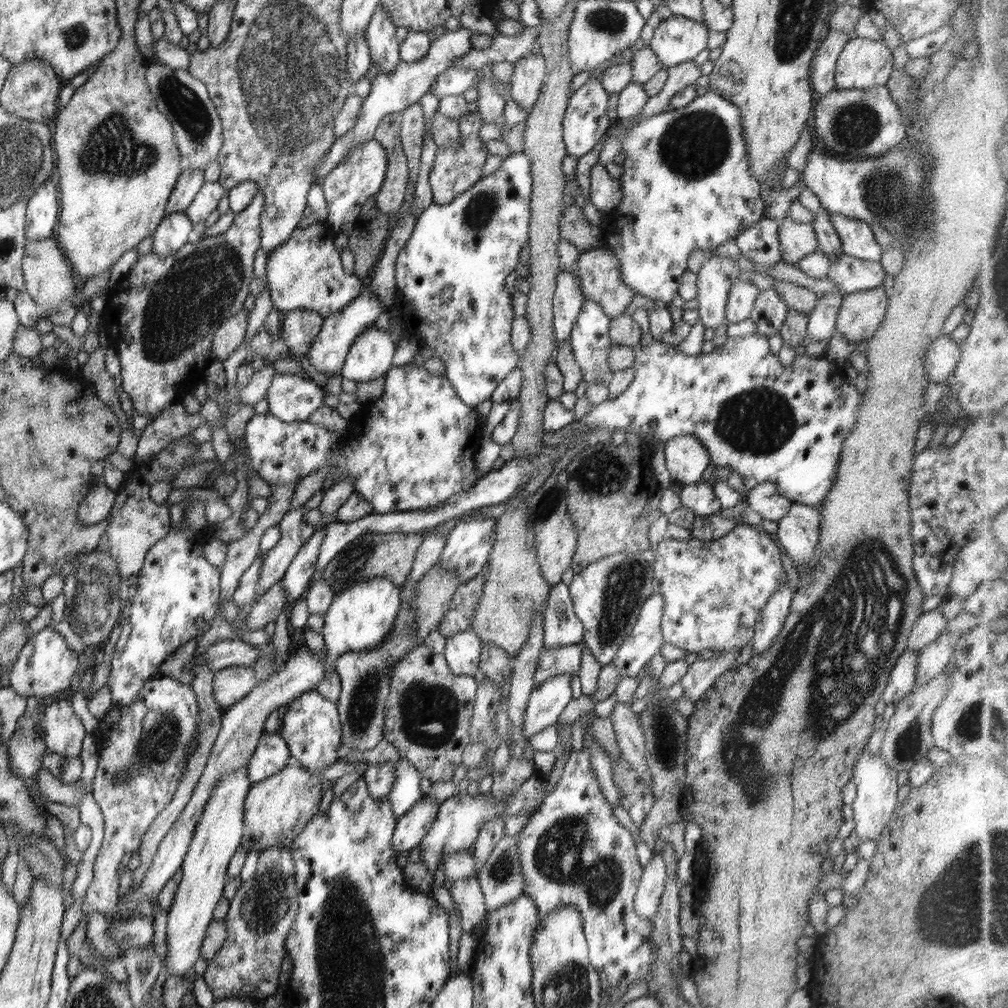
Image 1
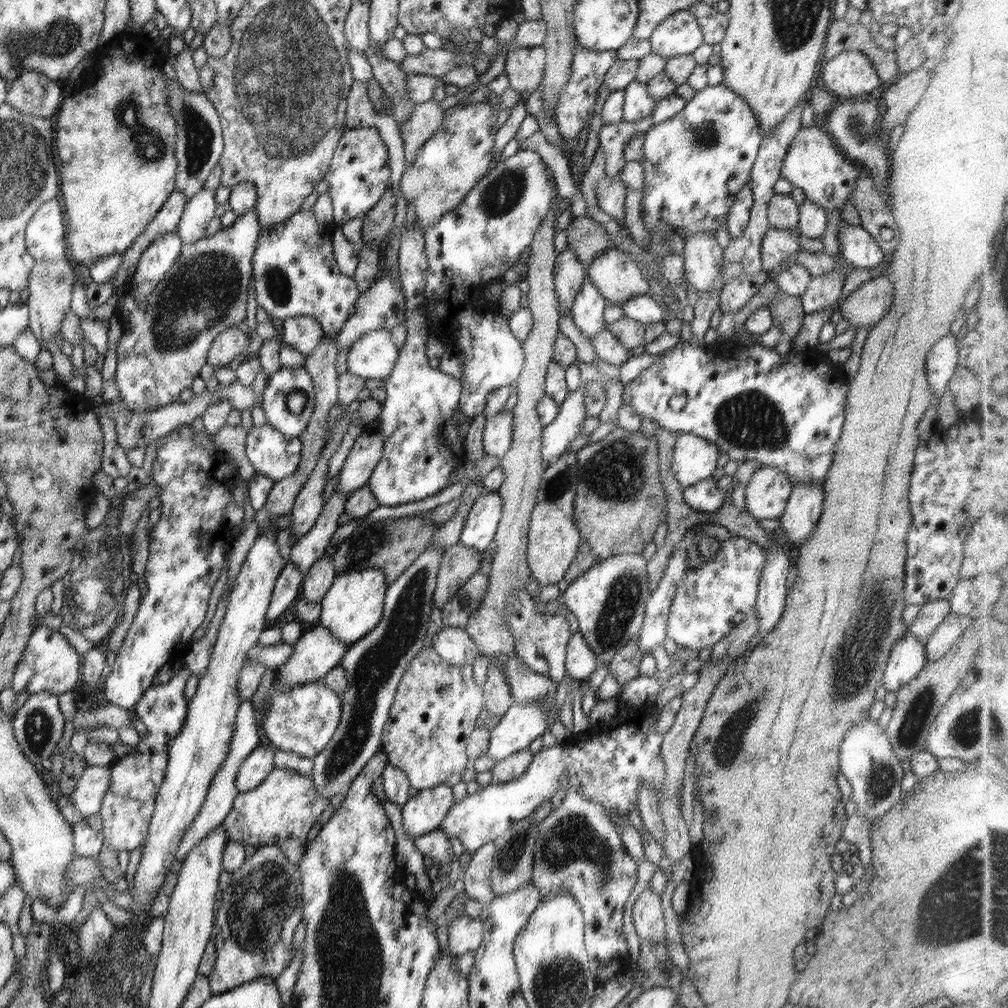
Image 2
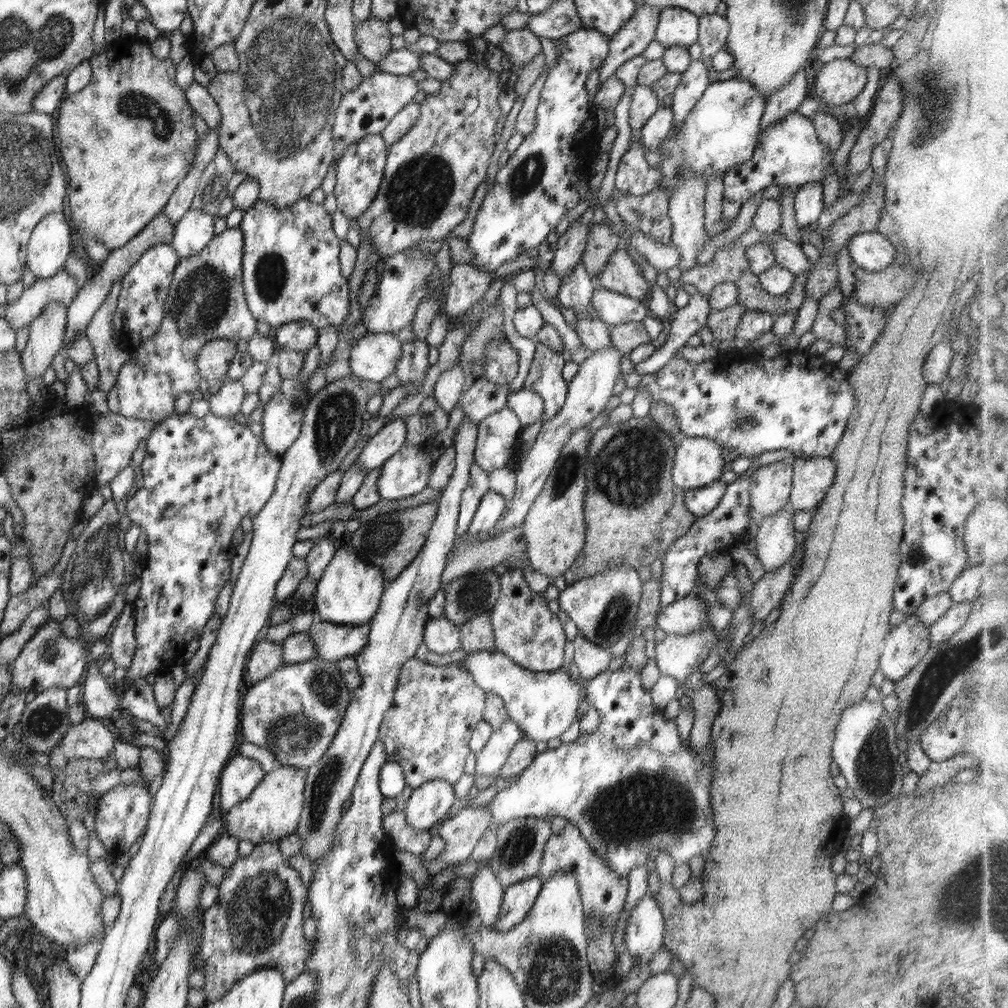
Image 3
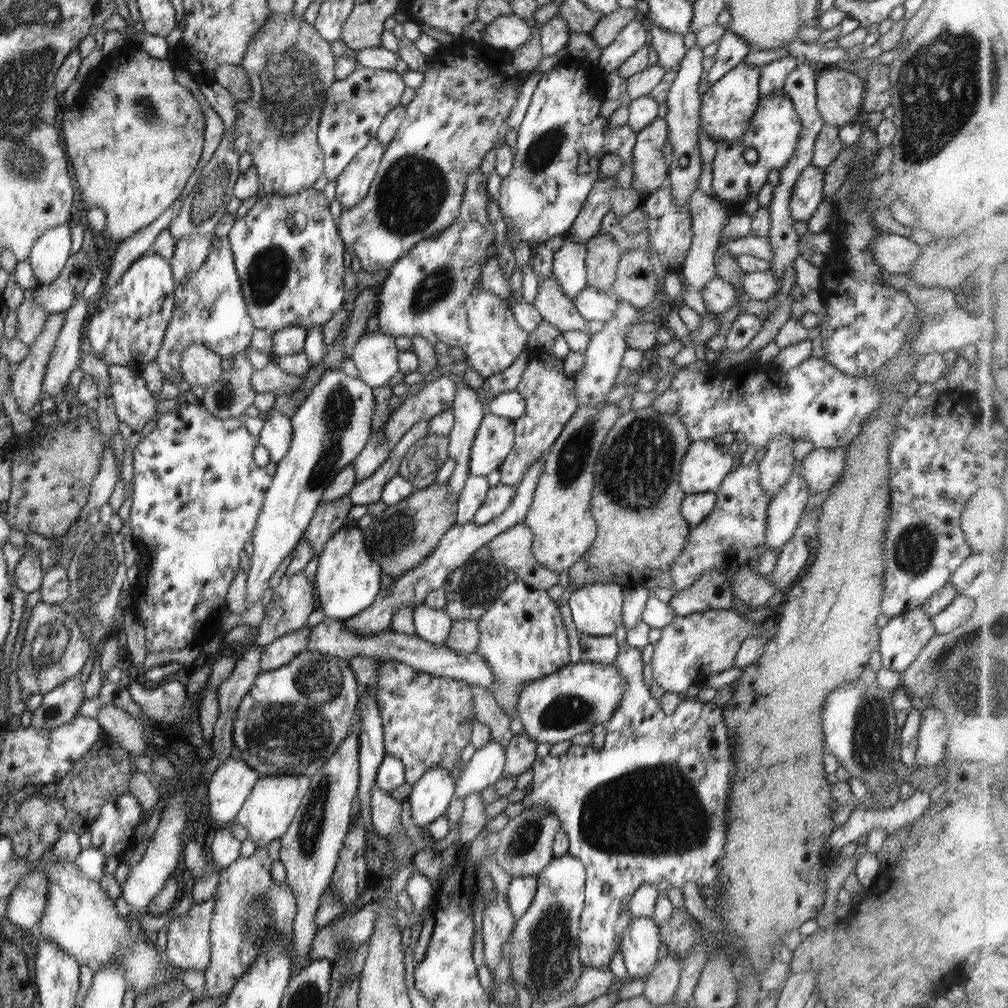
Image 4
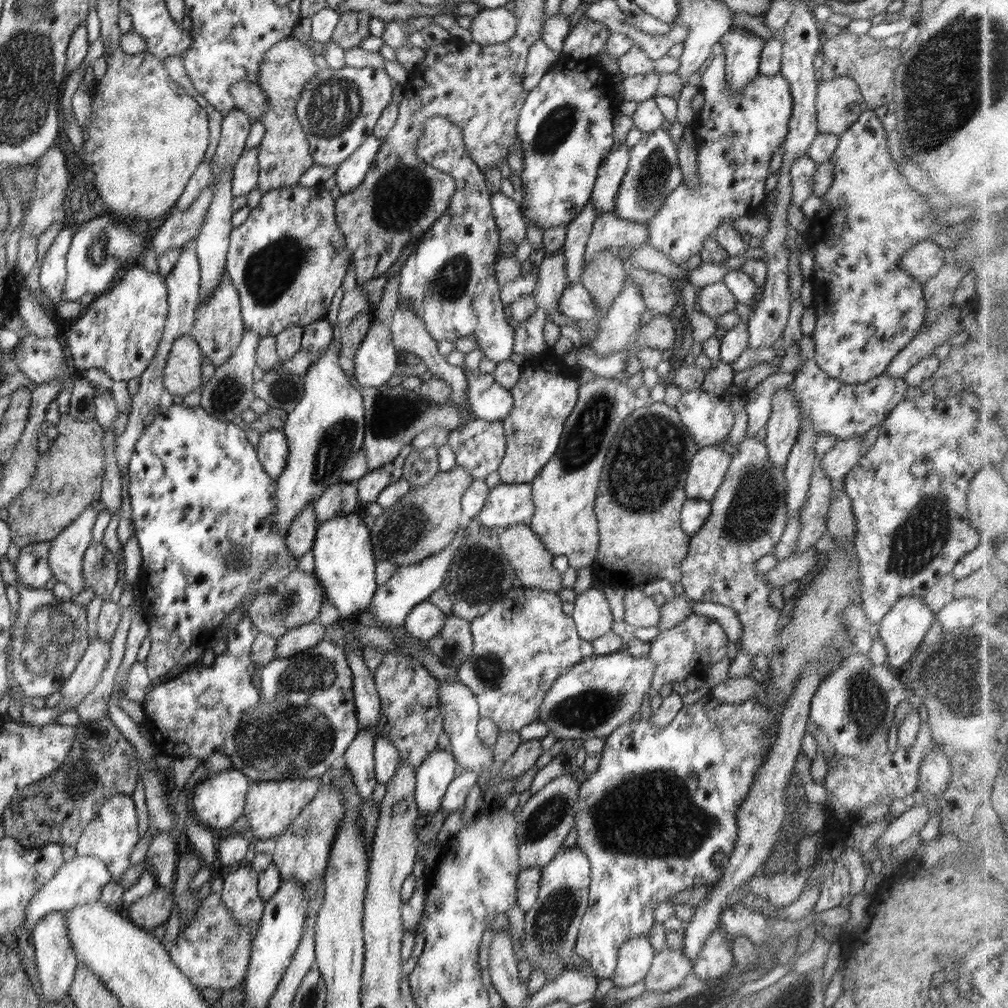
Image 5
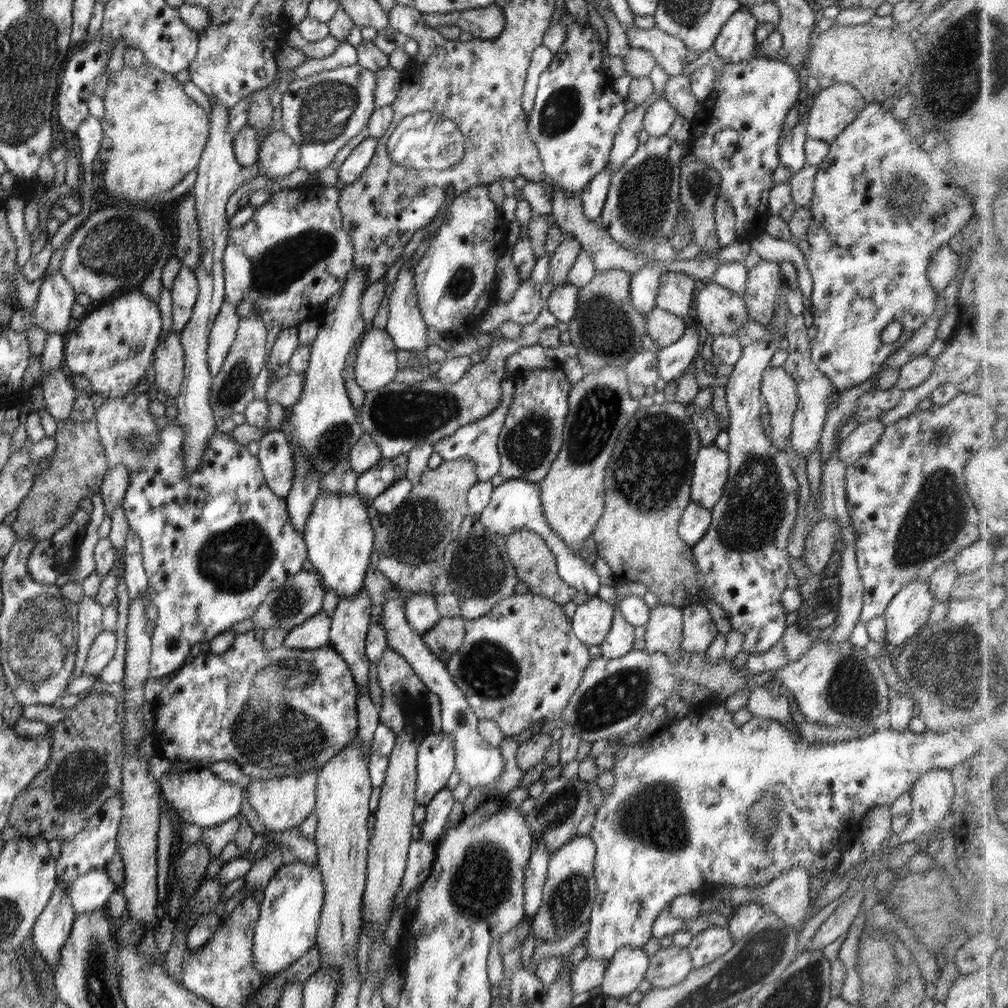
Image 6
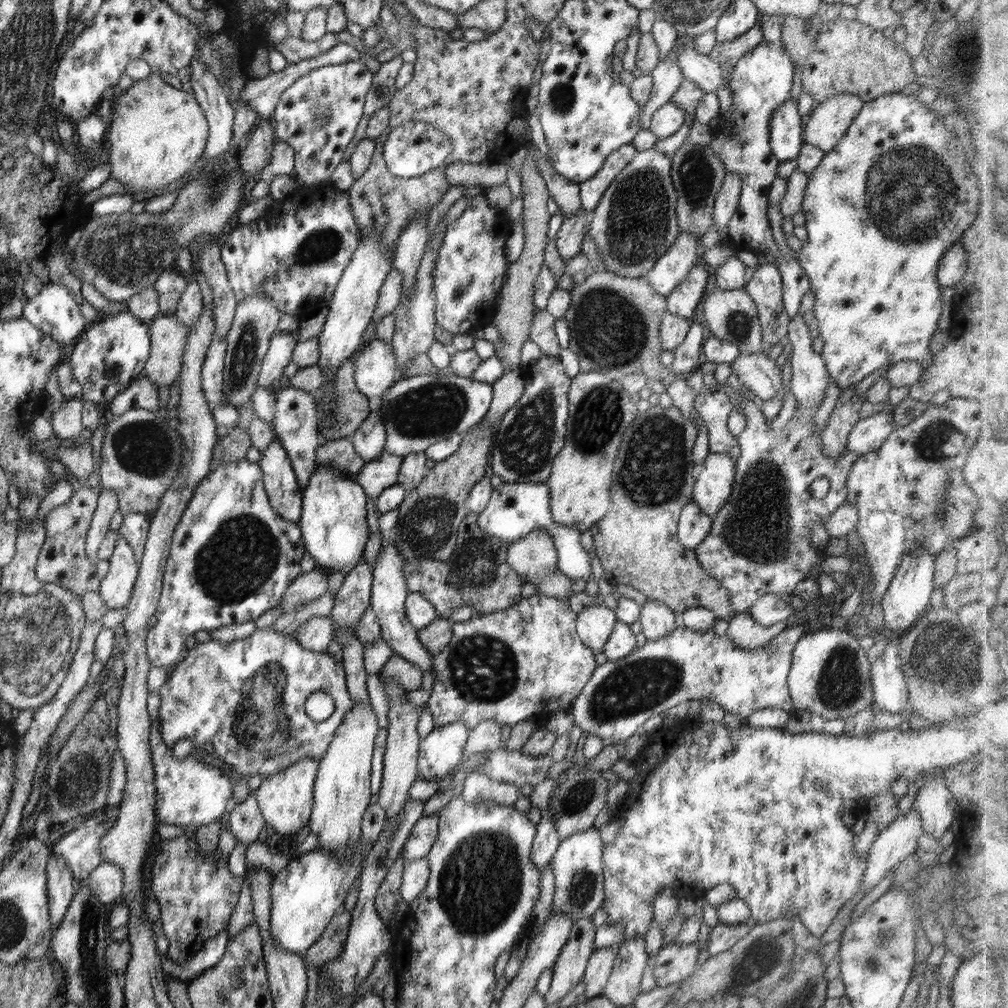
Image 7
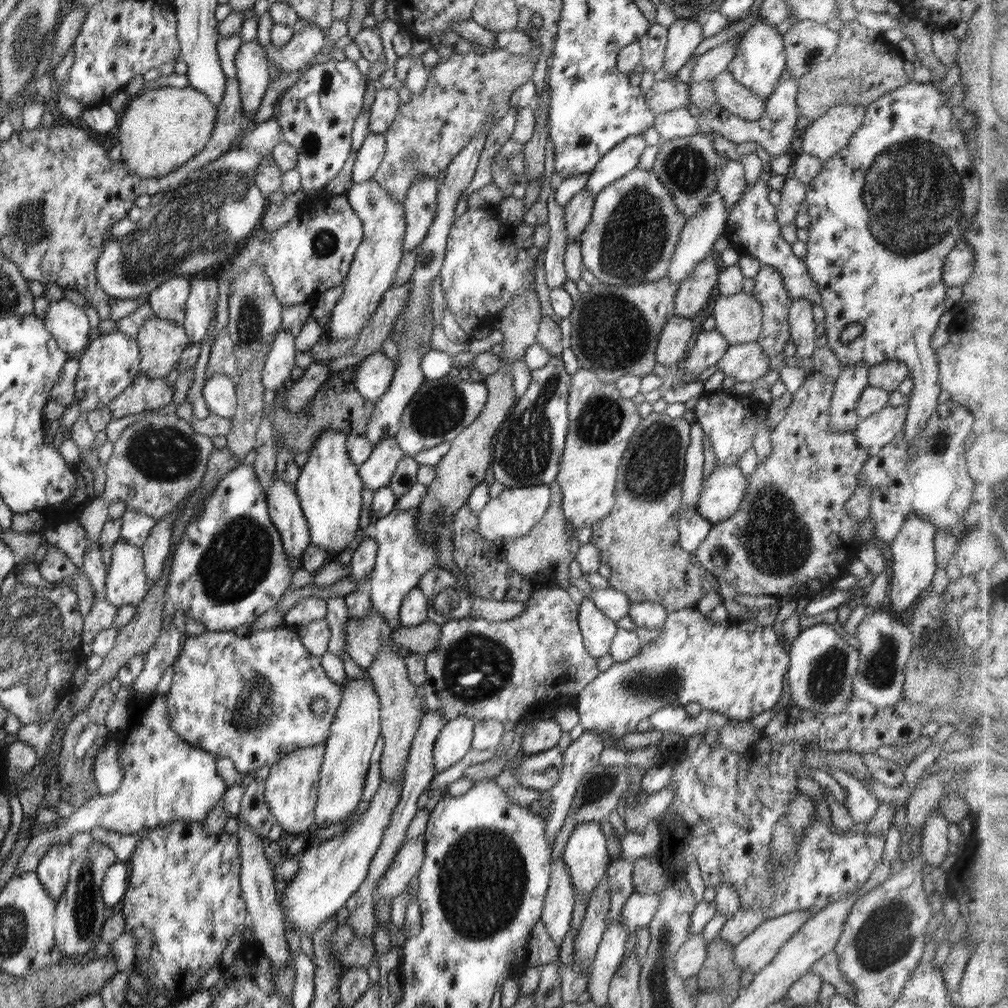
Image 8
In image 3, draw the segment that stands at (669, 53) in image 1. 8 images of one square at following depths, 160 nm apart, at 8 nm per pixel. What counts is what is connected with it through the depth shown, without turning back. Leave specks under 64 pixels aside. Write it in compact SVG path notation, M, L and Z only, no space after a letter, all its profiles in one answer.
M665 7L659 12L654 35L665 48L692 46L698 40L699 16L684 8Z

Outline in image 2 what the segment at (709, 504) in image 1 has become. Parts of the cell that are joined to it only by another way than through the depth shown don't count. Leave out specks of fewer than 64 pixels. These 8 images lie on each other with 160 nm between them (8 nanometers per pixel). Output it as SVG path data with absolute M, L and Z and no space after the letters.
M713 477L693 486L684 487L682 494L686 504L696 512L717 512L724 504L725 492Z

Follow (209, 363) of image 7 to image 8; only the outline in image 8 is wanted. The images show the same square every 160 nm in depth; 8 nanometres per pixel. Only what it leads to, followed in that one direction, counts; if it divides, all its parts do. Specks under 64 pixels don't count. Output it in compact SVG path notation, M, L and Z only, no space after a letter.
M223 374L209 376L202 389L202 396L210 413L224 419L232 419L238 402L235 382Z

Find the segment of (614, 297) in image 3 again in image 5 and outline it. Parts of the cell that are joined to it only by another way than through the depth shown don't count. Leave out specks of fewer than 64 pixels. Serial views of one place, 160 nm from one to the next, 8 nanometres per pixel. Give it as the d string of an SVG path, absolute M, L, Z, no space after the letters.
M579 281L569 284L559 300L559 312L566 318L586 322L592 320L597 313L593 298Z

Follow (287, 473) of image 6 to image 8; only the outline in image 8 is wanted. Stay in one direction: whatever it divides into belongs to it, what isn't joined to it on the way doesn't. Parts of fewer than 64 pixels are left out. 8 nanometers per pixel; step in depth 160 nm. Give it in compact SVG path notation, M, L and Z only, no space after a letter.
M274 474L272 485L266 490L270 520L280 533L284 553L294 573L303 568L302 556L310 545L309 524L295 488L295 485L278 479L278 475Z

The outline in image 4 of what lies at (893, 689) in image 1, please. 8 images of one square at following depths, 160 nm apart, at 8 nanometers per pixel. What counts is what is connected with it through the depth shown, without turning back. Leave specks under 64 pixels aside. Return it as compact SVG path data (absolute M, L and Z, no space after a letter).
M921 607L893 616L879 632L882 666L902 673L936 633L931 616Z

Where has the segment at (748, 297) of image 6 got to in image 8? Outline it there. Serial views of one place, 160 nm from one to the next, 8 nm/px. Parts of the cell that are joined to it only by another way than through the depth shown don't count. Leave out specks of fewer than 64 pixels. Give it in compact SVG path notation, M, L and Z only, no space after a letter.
M762 265L754 277L752 296L763 310L763 327L756 341L770 359L780 356L791 339L788 317L793 300L776 268Z

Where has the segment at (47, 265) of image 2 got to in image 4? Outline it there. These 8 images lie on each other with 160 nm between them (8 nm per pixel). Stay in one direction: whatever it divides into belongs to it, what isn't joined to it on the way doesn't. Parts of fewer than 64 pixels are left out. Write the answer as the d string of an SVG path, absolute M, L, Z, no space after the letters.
M49 313L46 322L40 336L29 345L29 355L13 370L11 393L18 409L26 415L32 414L34 406L42 399L46 363L65 324L65 313Z

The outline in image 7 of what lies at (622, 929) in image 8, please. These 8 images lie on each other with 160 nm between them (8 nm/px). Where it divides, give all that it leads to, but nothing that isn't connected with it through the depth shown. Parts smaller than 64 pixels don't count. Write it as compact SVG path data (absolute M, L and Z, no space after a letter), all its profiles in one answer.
M616 948L598 949L590 957L583 976L586 983L585 996L588 999L601 996L605 991L616 954Z

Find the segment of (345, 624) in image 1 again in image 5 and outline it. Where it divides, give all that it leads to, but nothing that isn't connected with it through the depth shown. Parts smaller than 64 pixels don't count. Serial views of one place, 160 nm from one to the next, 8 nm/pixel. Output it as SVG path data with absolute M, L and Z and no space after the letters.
M354 511L340 513L318 525L312 546L315 569L313 575L325 592L325 600L338 609L341 618L358 618L368 610L373 594L379 587L375 579L376 558L372 553L370 528Z

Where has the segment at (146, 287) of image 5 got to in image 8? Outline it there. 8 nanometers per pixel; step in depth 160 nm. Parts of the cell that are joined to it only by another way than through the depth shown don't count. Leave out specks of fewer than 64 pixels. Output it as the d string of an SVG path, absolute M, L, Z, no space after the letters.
M119 330L108 335L97 334L77 360L79 371L75 382L75 407L78 412L107 408L141 372L141 348L137 340Z

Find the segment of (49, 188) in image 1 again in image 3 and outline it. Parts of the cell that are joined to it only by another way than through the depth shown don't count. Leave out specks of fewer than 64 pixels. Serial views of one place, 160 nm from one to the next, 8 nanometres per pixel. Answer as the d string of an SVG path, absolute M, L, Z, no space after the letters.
M51 212L37 224L27 244L26 266L38 279L49 279L64 269L70 254L70 226L62 212Z

